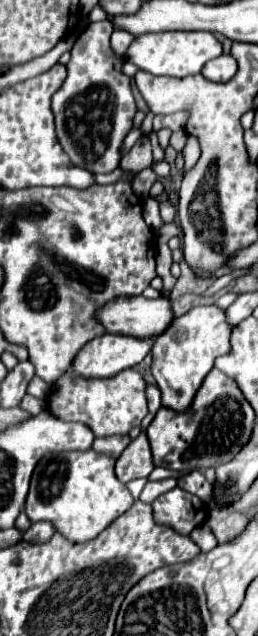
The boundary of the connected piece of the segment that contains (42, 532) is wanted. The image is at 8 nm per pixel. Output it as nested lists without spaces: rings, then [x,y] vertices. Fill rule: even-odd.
[[[40,521],[40,523],[32,523],[32,527],[24,533],[24,539],[28,543],[46,543],[50,541],[50,537],[54,535],[54,525],[46,523],[46,521]]]

